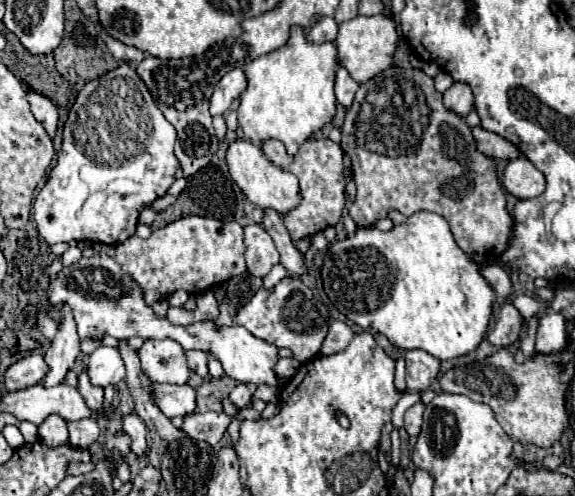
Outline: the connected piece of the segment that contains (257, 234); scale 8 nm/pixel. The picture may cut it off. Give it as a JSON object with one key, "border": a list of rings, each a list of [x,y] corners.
{"border":[[[259,224],[245,226],[245,244],[247,244],[247,270],[253,276],[265,276],[275,264],[279,264],[279,252],[267,234]]]}

